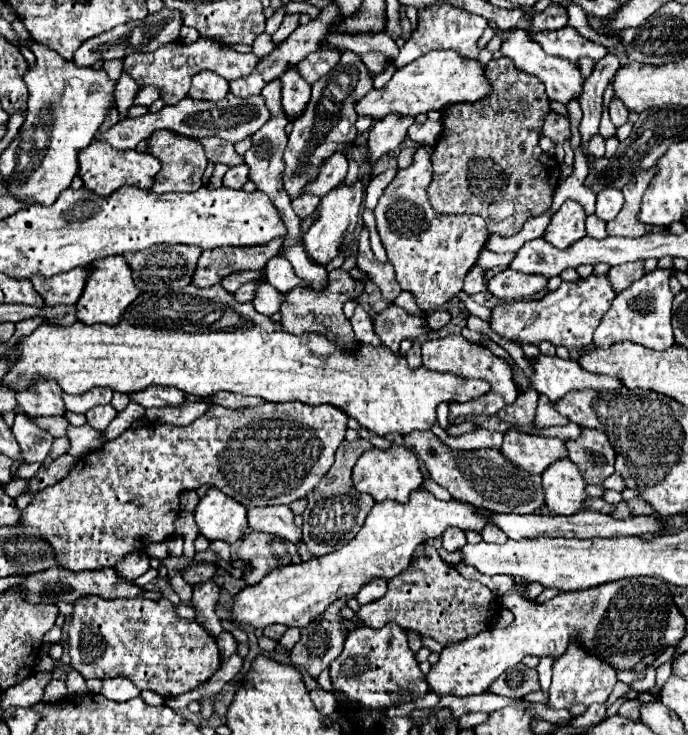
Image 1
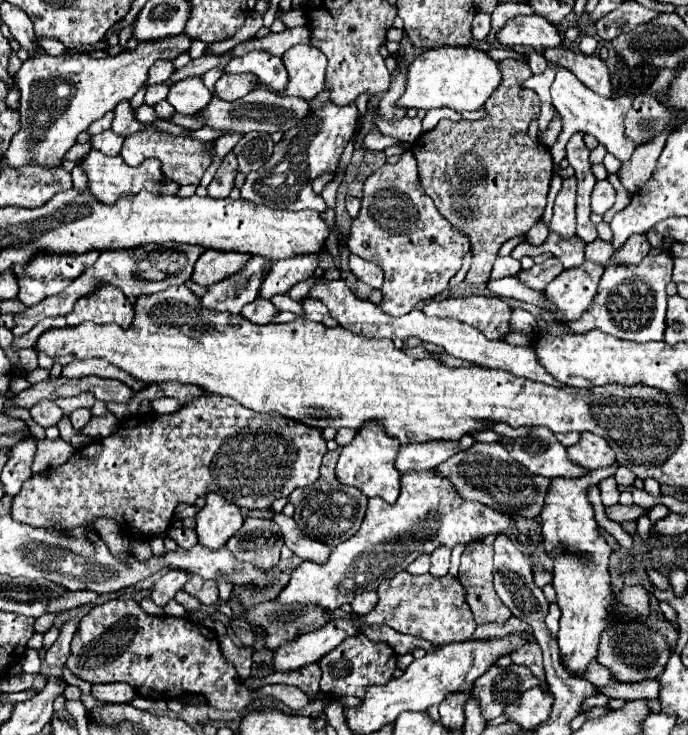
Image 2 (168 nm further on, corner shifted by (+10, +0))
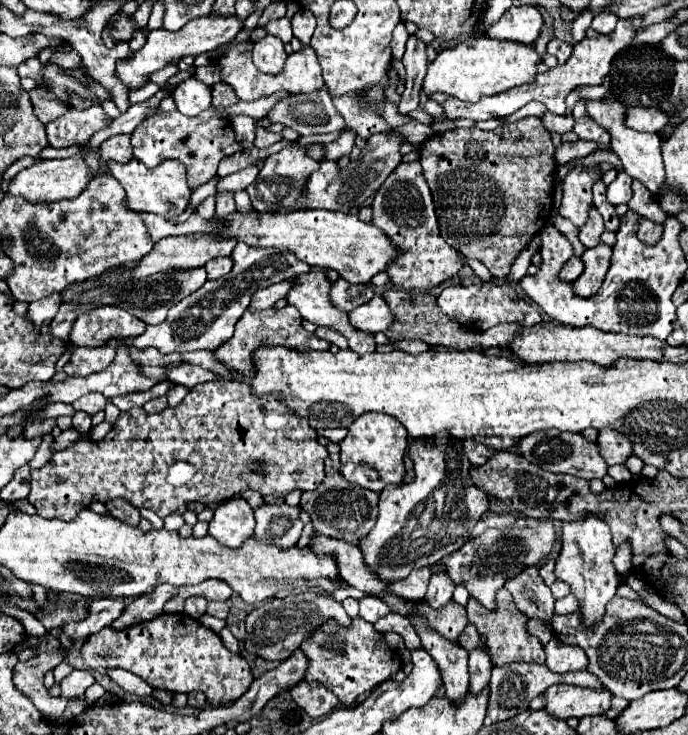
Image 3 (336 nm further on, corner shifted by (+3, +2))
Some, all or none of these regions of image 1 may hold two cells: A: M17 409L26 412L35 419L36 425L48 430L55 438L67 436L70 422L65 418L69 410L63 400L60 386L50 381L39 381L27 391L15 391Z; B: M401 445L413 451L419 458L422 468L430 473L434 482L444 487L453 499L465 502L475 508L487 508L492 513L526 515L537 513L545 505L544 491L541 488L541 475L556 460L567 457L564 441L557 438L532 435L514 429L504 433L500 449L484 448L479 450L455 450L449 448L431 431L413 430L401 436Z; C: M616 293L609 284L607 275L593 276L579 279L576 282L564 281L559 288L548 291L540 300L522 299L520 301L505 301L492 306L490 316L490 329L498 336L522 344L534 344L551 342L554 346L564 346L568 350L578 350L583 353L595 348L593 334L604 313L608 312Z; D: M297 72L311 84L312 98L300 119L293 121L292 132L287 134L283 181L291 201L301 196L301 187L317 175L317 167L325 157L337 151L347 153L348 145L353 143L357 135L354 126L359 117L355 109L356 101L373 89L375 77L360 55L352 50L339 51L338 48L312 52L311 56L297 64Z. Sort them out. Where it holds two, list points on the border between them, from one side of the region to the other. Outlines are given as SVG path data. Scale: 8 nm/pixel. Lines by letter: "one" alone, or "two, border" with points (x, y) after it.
A: two, border (64, 416), (54, 414), (34, 418)
B: two, border (499, 449), (499, 453), (505, 459), (526, 471), (540, 475)
C: one
D: two, border (341, 51), (339, 60), (331, 70), (311, 84)

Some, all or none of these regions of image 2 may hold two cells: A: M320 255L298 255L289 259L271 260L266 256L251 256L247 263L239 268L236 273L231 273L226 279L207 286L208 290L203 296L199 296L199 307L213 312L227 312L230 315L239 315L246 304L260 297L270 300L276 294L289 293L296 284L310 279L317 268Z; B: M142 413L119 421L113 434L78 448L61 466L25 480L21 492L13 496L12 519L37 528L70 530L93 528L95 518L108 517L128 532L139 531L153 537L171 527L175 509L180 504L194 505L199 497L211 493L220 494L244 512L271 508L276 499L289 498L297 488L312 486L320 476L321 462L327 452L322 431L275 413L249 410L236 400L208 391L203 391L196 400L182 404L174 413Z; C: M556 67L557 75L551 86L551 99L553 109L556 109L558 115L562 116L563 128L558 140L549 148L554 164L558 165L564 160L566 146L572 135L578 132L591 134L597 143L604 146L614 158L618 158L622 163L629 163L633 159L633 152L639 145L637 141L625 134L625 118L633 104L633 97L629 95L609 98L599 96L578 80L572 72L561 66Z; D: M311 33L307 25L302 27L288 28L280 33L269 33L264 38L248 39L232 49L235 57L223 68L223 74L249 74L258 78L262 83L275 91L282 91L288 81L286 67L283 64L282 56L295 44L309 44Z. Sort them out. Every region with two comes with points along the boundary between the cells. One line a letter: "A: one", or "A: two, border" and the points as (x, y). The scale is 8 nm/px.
A: two, border (273, 260), (261, 281), (258, 291), (259, 296)
B: one
C: one
D: two, border (235, 57), (252, 49), (265, 49), (281, 57)

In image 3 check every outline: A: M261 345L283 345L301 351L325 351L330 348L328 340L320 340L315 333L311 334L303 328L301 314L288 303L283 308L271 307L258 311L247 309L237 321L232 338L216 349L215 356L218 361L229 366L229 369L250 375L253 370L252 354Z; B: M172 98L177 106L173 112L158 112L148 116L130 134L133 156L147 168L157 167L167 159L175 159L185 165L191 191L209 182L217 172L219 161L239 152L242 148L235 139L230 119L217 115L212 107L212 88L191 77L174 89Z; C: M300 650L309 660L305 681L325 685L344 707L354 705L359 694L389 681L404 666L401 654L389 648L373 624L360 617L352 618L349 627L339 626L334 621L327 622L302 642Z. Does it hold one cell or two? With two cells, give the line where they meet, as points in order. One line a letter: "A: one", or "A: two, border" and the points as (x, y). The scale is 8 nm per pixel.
A: one
B: two, border (212, 107), (194, 116), (185, 115), (176, 110)
C: one

